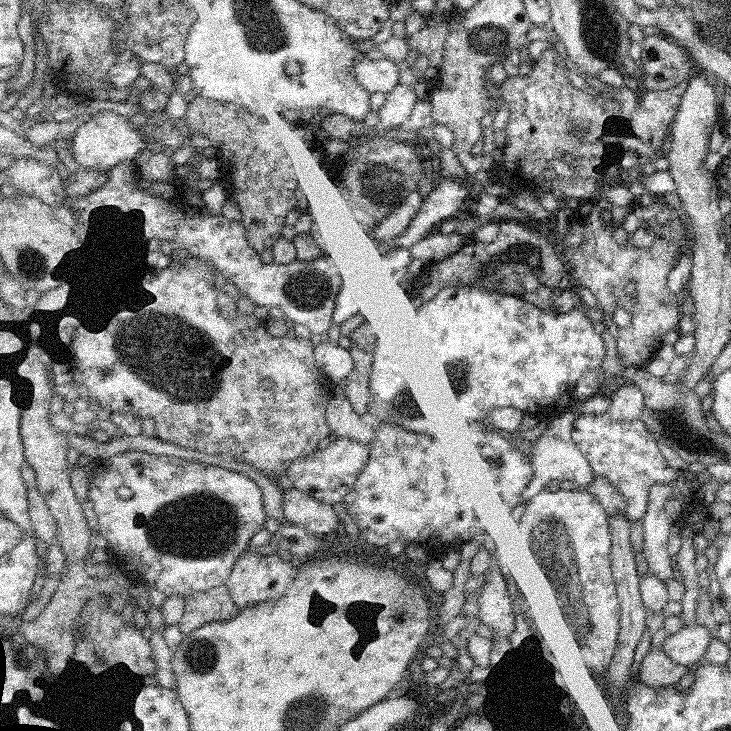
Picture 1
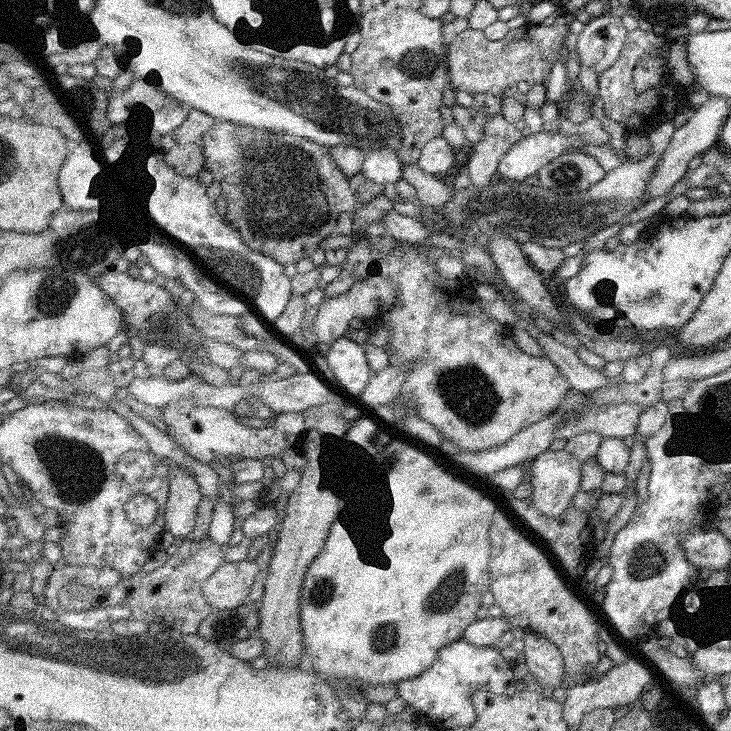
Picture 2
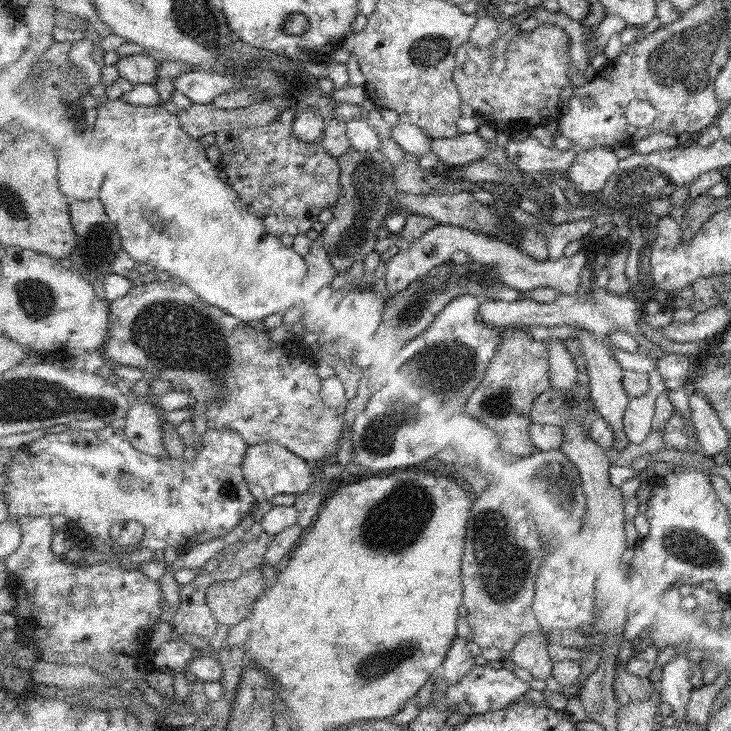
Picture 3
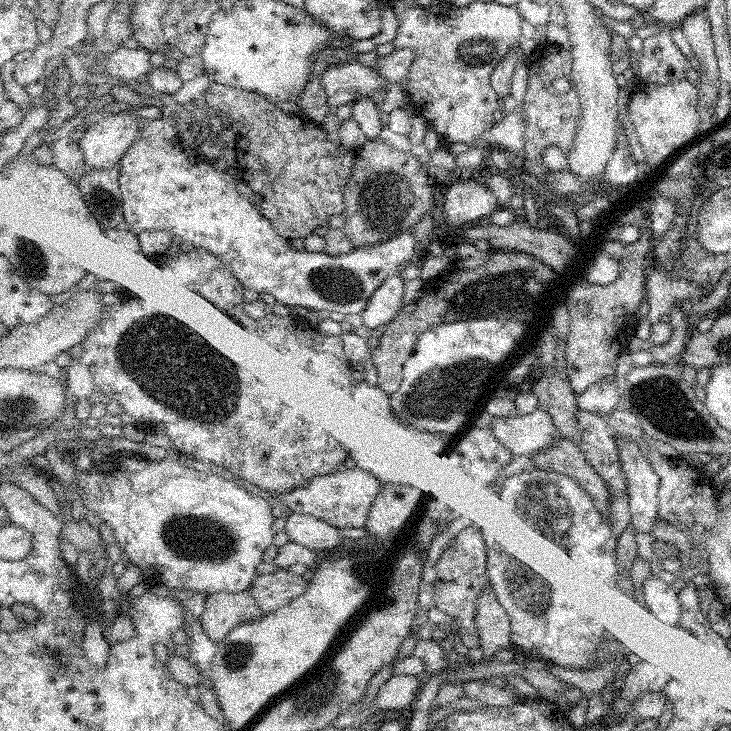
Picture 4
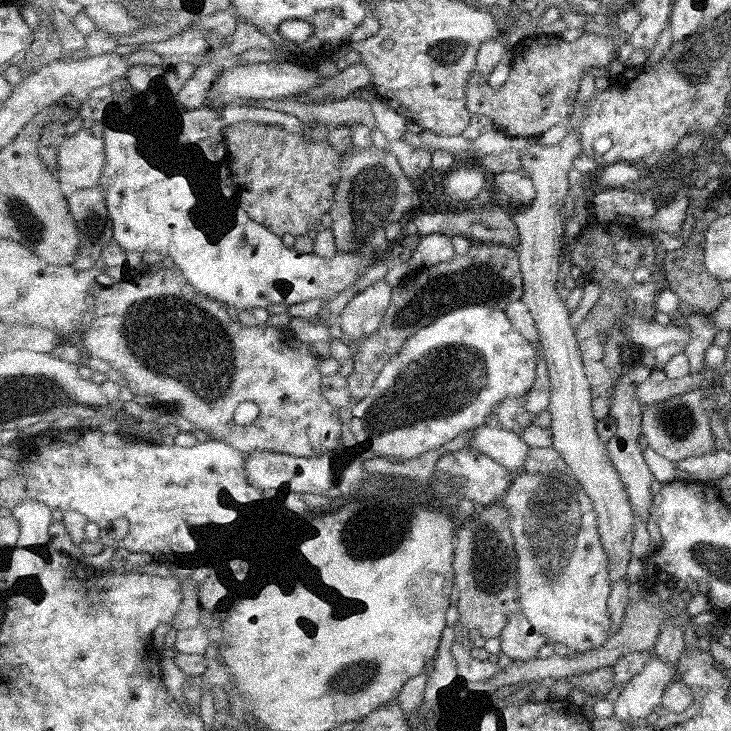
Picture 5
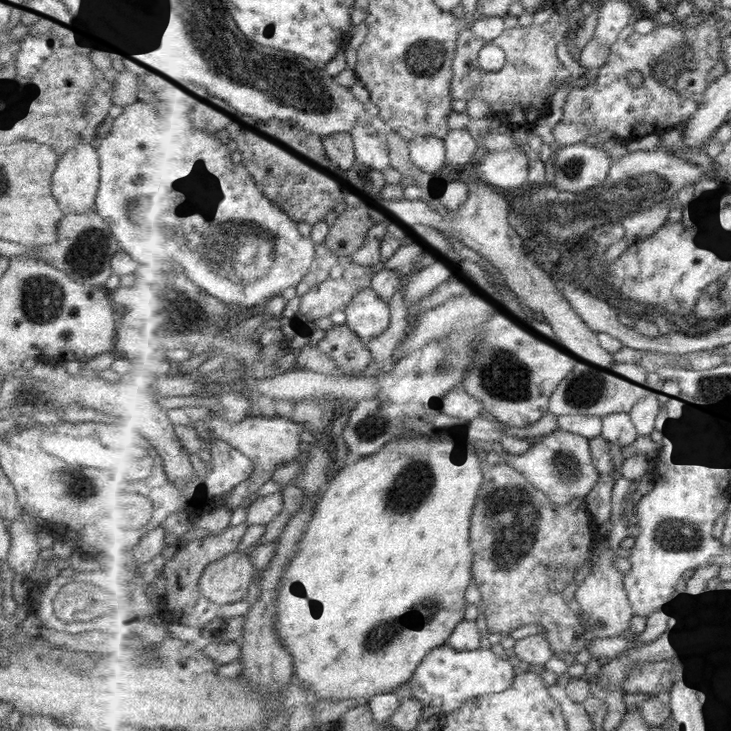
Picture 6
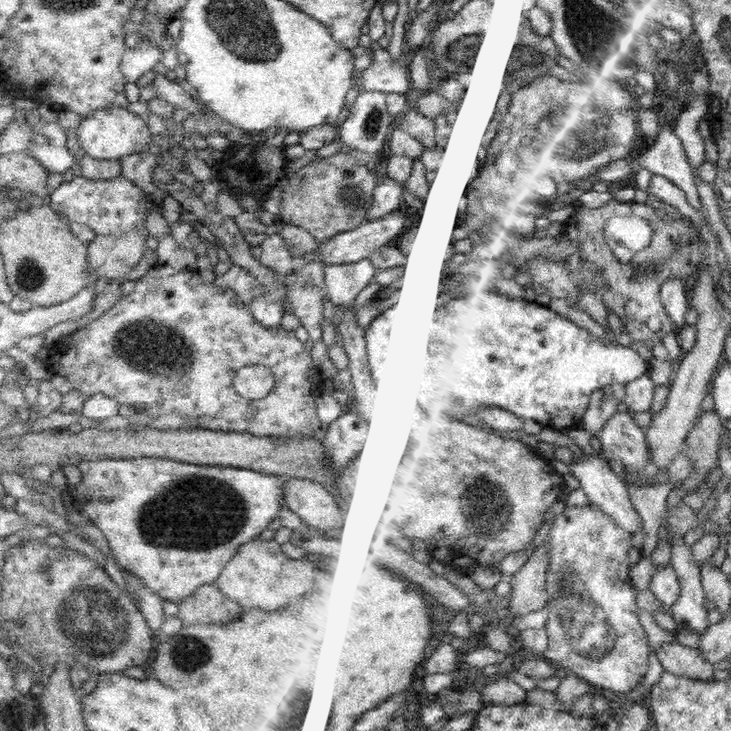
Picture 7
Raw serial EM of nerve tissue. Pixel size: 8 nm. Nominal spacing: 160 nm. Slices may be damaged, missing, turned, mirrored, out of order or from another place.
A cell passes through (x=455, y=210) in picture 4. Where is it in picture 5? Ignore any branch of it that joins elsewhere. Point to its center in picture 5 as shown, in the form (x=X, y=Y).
(x=463, y=185)

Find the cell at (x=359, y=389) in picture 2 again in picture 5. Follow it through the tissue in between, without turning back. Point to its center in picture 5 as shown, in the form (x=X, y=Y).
(x=364, y=317)

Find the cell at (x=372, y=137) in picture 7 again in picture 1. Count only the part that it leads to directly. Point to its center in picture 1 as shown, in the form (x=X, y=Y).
(x=396, y=113)

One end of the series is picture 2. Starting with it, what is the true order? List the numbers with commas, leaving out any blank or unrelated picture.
2, 6, 3, 5, 4, 1, 7

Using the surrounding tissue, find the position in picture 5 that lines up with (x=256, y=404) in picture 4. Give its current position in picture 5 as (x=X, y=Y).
(x=255, y=380)

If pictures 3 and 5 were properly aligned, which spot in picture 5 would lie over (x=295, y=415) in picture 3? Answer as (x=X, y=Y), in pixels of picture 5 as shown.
(x=289, y=411)

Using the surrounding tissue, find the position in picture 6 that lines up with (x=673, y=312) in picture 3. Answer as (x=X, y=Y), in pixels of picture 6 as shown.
(x=674, y=316)

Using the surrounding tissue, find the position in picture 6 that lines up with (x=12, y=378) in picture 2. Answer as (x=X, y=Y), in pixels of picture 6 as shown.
(x=9, y=388)

